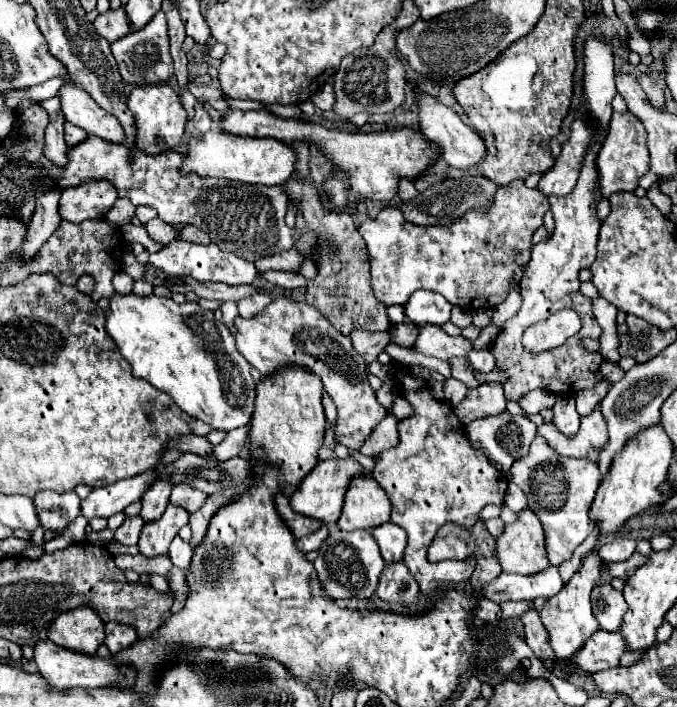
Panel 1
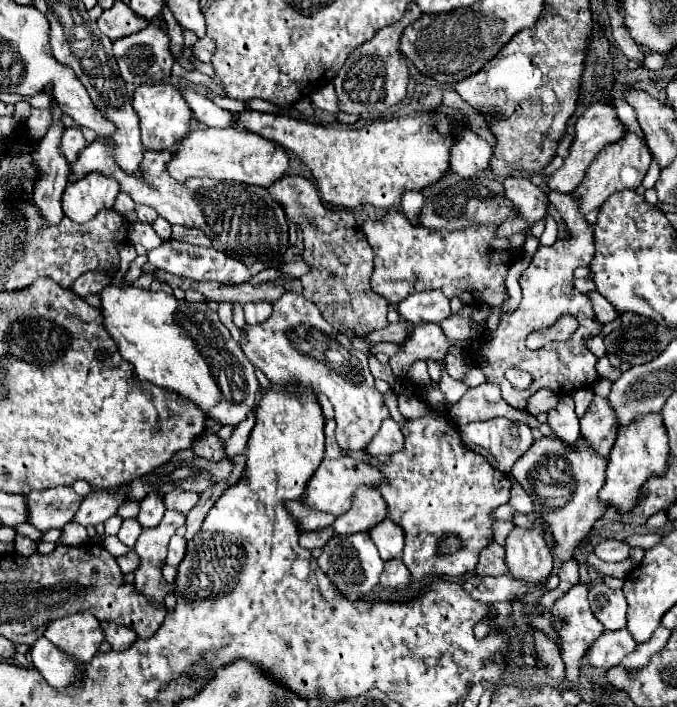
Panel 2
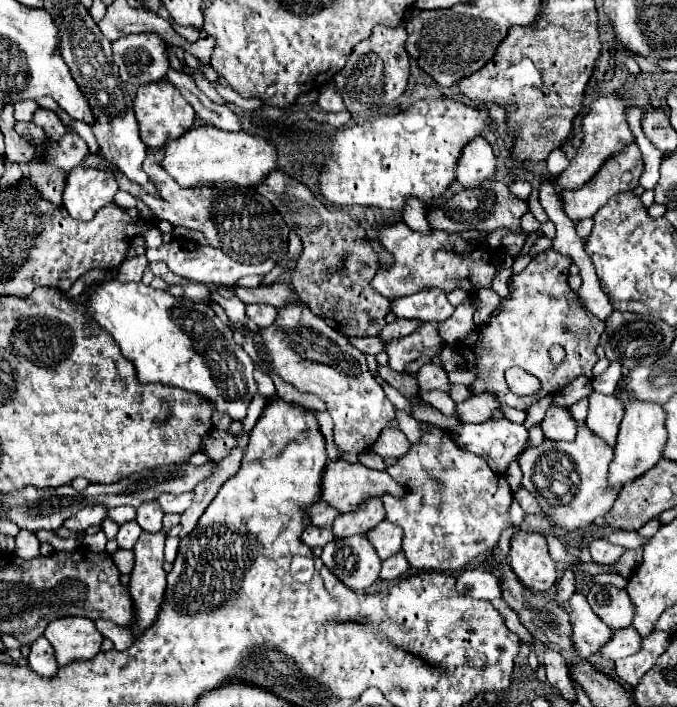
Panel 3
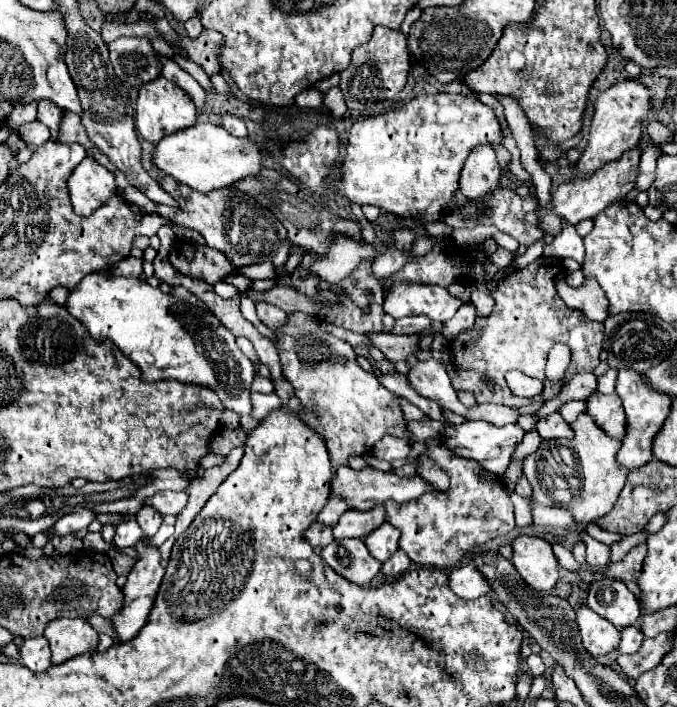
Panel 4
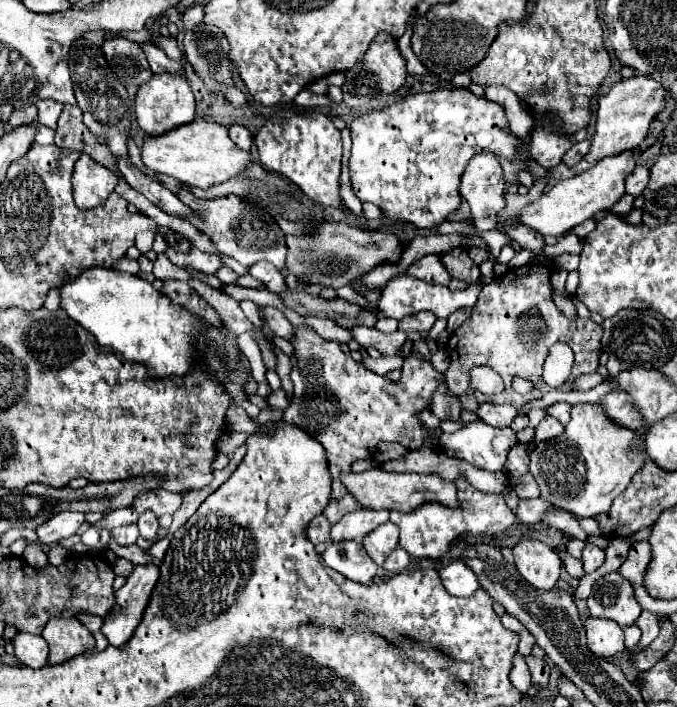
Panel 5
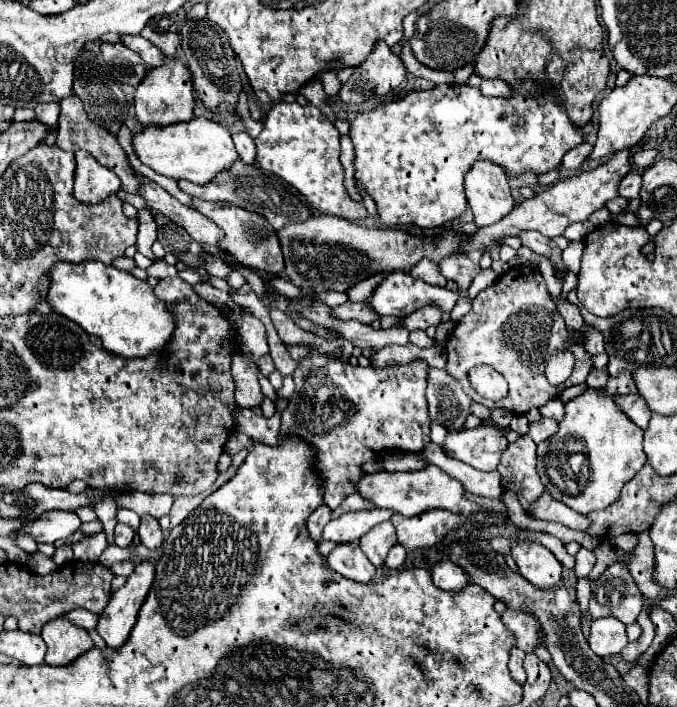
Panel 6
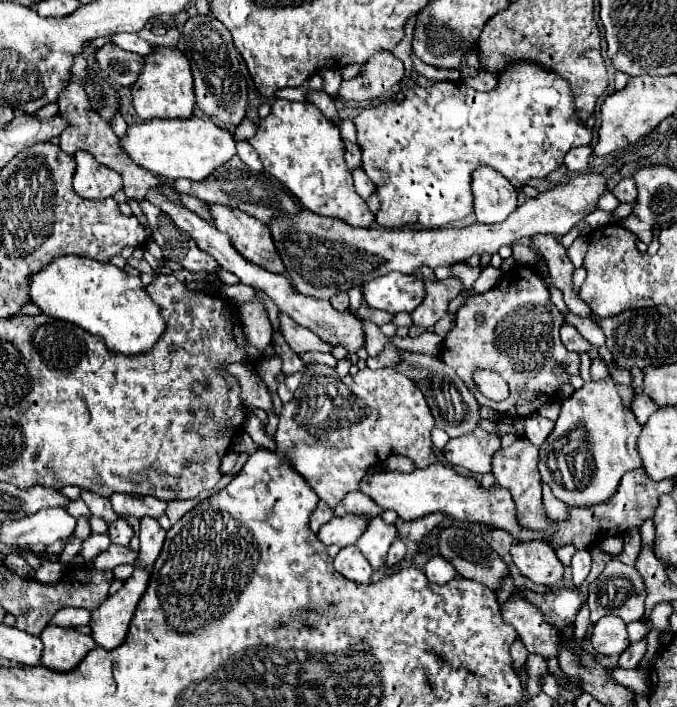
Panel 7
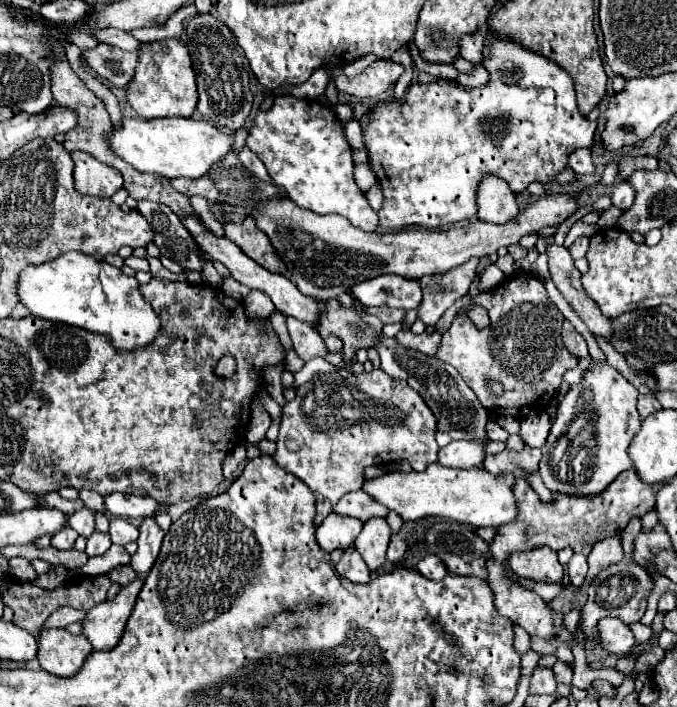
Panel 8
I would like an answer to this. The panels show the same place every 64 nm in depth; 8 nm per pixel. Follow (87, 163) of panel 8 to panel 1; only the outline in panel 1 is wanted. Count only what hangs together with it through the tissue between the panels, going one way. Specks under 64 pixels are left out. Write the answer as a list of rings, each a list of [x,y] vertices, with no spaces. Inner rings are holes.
[[[92,182],[80,188],[66,188],[60,196],[60,218],[68,222],[84,222],[84,220],[100,220],[116,202],[116,188],[108,182]]]

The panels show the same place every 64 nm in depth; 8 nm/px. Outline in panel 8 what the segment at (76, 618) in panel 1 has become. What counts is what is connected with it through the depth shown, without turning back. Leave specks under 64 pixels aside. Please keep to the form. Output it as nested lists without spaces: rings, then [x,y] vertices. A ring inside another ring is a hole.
[[[44,628],[38,636],[40,666],[56,676],[74,676],[92,650],[84,634],[76,636],[68,630]]]

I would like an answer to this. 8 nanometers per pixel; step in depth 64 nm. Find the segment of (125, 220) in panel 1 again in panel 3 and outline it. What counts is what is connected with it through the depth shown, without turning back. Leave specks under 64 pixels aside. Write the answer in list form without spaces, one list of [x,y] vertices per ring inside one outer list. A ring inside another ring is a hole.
[[[118,190],[114,197],[114,202],[121,208],[128,210],[136,207],[137,200],[128,192],[124,192],[123,190]]]

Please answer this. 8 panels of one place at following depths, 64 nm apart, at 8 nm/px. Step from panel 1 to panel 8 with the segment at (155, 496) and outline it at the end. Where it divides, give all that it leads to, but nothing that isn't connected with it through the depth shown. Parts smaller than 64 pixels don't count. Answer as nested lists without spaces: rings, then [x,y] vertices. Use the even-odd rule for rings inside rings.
[[[144,518],[142,524],[138,526],[138,530],[140,530],[138,550],[136,550],[136,554],[132,556],[130,566],[132,566],[136,572],[146,574],[146,572],[152,568],[152,564],[156,562],[156,556],[158,556],[160,546],[162,546],[164,530],[156,524],[154,518]]]

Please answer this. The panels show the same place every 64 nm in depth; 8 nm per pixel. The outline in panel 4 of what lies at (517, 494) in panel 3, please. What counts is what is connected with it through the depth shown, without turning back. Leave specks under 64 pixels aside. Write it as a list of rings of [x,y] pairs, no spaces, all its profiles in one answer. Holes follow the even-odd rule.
[[[528,498],[530,506],[532,506],[532,516],[534,516],[534,524],[538,526],[554,526],[554,528],[572,528],[572,516],[562,510],[562,508],[550,508],[550,506],[542,506],[540,502],[536,502],[536,498]]]

